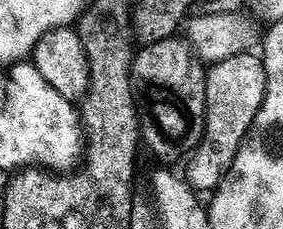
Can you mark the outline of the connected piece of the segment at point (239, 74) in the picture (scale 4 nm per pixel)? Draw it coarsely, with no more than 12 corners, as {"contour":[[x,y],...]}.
{"contour":[[252,52],[207,71],[204,136],[187,157],[193,189],[214,188],[206,162],[237,154],[264,101]]}

